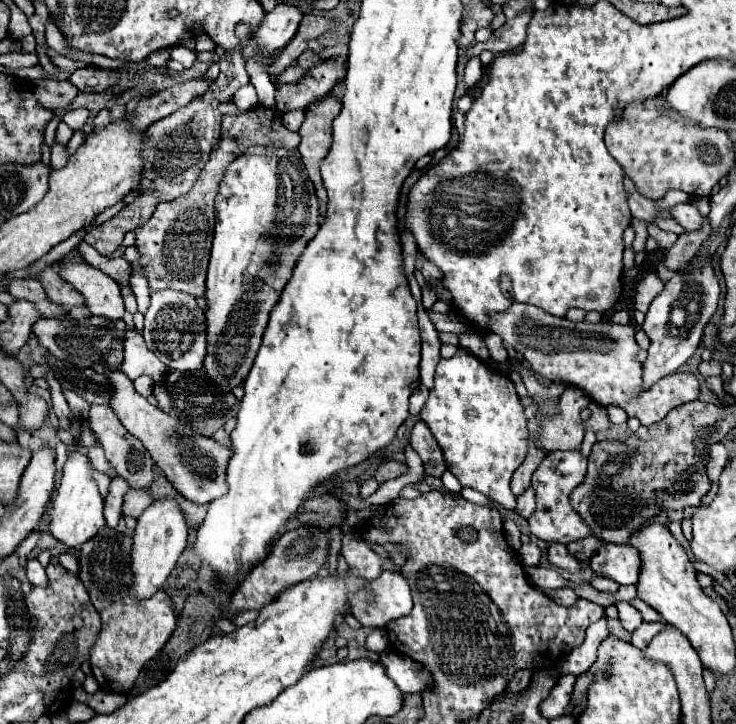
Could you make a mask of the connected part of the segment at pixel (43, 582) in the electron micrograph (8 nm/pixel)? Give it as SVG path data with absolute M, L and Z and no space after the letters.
M29 560L27 562L27 578L33 586L43 586L45 588L49 584L45 568L39 564L39 560Z

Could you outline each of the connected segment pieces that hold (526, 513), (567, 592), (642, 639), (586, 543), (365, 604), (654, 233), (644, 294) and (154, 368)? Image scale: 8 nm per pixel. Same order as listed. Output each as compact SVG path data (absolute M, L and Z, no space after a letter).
M529 488L529 490L525 490L525 492L519 496L515 514L517 514L519 518L529 518L529 516L533 514L533 510L535 510L535 496L533 496L533 490Z
M563 588L563 590L555 590L549 594L557 604L563 604L563 606L573 606L577 602L577 594L571 590L571 588Z
M643 622L631 638L631 644L637 648L645 648L645 644L649 644L653 640L655 634L659 634L667 624L665 622Z
M587 536L587 538L583 538L583 540L577 540L577 542L573 542L573 544L567 544L567 548L569 548L569 552L573 552L579 560L587 562L587 560L591 558L591 554L593 554L601 544L605 544L605 542L599 540L597 536Z
M383 570L379 578L375 578L371 582L371 588L373 588L373 594L375 598L369 602L369 596L367 594L357 594L357 596L351 596L351 614L363 624L363 626L369 626L369 628L385 628L389 622L401 618L401 616L407 616L413 608L413 602L411 602L411 588L405 580L405 576L401 572L389 572L389 570Z
M649 226L649 236L657 240L659 248L671 248L671 246L677 242L677 238L679 238L677 234L673 234L673 232L665 232L665 230L657 228L657 226Z
M647 274L637 286L637 310L647 312L651 300L663 290L663 282L655 274Z
M125 311L123 320L127 332L123 342L124 358L119 370L125 372L131 380L147 374L149 378L153 378L153 382L163 382L163 376L167 374L167 366L147 348L143 336L135 332L133 315Z

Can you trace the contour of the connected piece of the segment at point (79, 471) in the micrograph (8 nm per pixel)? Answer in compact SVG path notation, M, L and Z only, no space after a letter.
M61 430L59 438L65 446L69 446L69 456L63 466L63 476L61 476L61 482L57 488L57 496L53 500L49 530L59 542L63 542L69 548L75 548L75 546L81 546L83 542L87 542L89 538L93 538L97 534L97 530L101 526L105 526L105 516L103 516L105 500L99 494L99 488L93 478L93 470L91 470L91 462L87 458L87 454L81 454L75 448L75 442L67 432Z

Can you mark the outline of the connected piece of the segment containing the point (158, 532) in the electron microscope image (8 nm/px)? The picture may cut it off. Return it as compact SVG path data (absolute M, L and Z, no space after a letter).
M175 498L155 500L143 514L137 518L137 526L133 532L133 596L149 598L157 588L161 588L177 564L177 558L187 546L187 524L179 510Z

